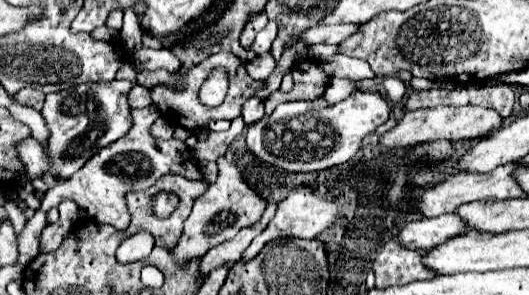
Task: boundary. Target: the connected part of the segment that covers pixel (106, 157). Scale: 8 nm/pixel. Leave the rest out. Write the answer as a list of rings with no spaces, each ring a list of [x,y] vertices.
[[[150,105],[144,109],[132,109],[132,129],[120,137],[118,141],[114,141],[112,145],[106,145],[104,149],[100,149],[86,165],[84,169],[80,169],[80,173],[76,173],[76,177],[70,177],[68,181],[64,181],[64,185],[54,185],[42,199],[40,207],[36,209],[34,217],[30,217],[24,225],[24,229],[16,235],[16,243],[18,243],[18,263],[20,265],[28,265],[32,261],[32,257],[36,257],[38,253],[38,239],[40,239],[40,231],[46,227],[46,215],[48,209],[58,207],[60,201],[64,199],[72,199],[76,201],[80,207],[88,209],[88,215],[100,223],[108,223],[114,225],[116,229],[126,229],[126,225],[130,223],[130,215],[126,209],[126,201],[124,201],[124,193],[128,191],[142,191],[150,185],[154,185],[158,181],[160,175],[164,173],[178,173],[184,175],[188,179],[202,179],[196,163],[192,161],[190,153],[186,153],[186,165],[182,159],[180,149],[188,149],[184,145],[184,141],[180,139],[156,139],[150,133],[152,123],[160,117],[160,111]]]

